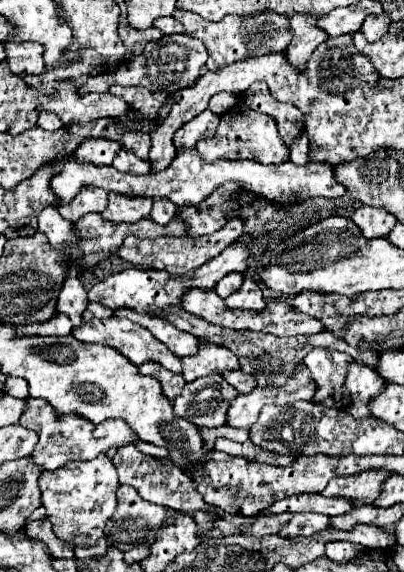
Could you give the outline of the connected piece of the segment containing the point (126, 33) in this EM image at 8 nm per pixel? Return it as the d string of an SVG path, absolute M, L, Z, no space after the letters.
M125 16L119 18L119 30L117 30L117 32L119 32L121 42L123 42L125 48L127 48L127 56L129 56L129 58L125 58L125 60L131 60L133 56L141 54L147 42L153 42L153 40L159 40L159 38L161 38L159 28L155 28L155 26L153 26L153 30L133 30L133 28L129 26L129 22L127 22Z

